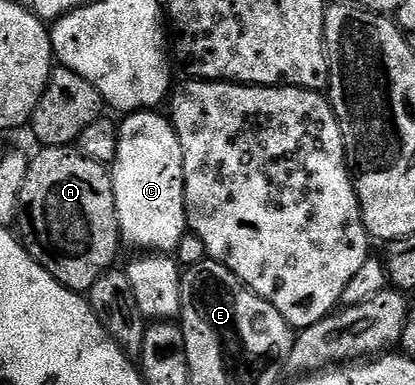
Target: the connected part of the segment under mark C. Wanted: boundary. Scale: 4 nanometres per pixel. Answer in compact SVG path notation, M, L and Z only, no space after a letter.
M154 109L136 111L125 116L118 128L118 148L114 154L114 161L109 168L110 180L112 181L112 193L116 201L116 217L118 218L118 229L123 244L135 247L138 253L174 253L180 245L180 241L188 232L186 226L186 198L184 197L184 157L180 153L180 141L174 132L174 125L165 114L157 115L159 112Z

